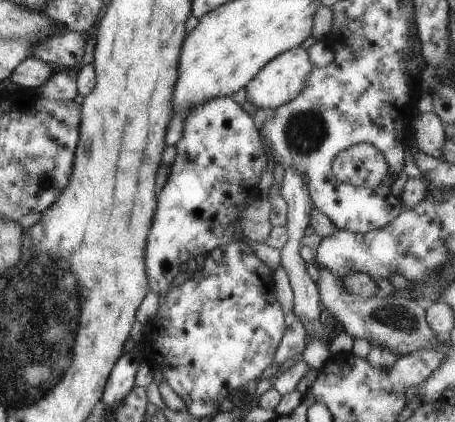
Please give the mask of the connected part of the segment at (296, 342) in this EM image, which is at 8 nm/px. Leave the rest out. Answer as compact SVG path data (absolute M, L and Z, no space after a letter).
M291 311L284 315L285 329L275 350L273 361L278 369L282 369L291 357L301 353L305 347L306 334L299 318Z

